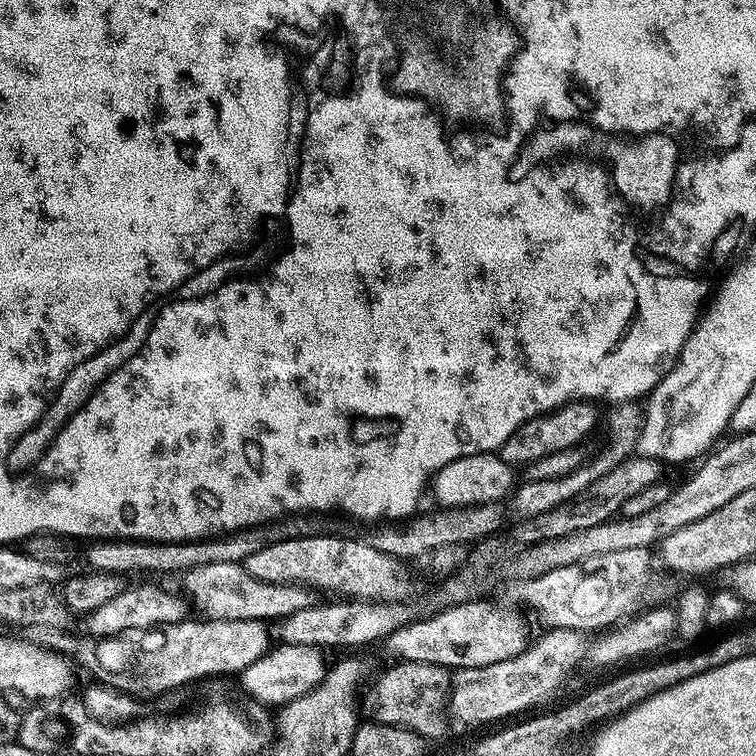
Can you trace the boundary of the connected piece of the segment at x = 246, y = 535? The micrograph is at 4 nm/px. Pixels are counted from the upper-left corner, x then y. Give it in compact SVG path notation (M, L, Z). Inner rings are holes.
M254 530L220 536L208 541L188 541L186 543L154 543L152 541L94 540L84 552L84 560L89 569L101 573L125 575L124 572L148 570L150 572L185 572L194 566L208 565L214 562L243 563L246 557L256 553L263 545L258 532Z

